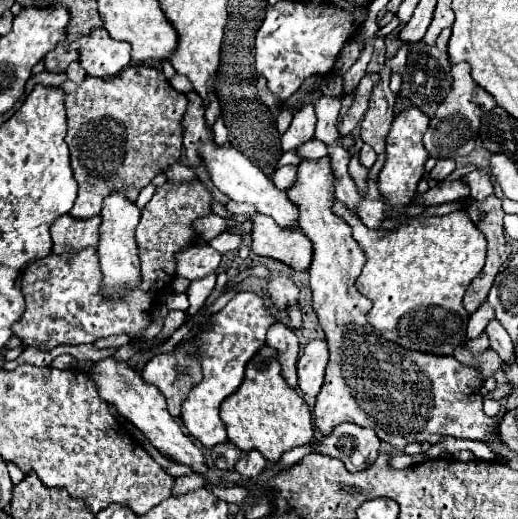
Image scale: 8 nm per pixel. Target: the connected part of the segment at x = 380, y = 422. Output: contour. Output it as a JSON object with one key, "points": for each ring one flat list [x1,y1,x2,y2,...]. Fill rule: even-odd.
{"points":[[329,156,321,160,303,160,303,164,299,164,295,186,287,190,289,200,297,204,301,214,299,230,313,242,315,254,313,254,313,264,309,268,313,310,325,332,325,340,329,348,325,382,313,410,315,426,321,430,323,436,329,436,335,426,343,422,353,422,363,428,373,428,383,442,389,442,397,450,403,450,411,442,437,444,447,436,479,440,485,444,499,440,499,422,495,418,485,416,483,412,483,396,481,396,483,378,477,366,465,366,457,362,453,356,433,356,433,354,405,350,381,338,381,332,377,332,367,322,365,314,371,308,371,300,359,294,355,288,355,280,365,264,365,254,359,248,359,244,353,240,351,228,331,212,333,184,335,184,331,172,333,170,329,164]]}

